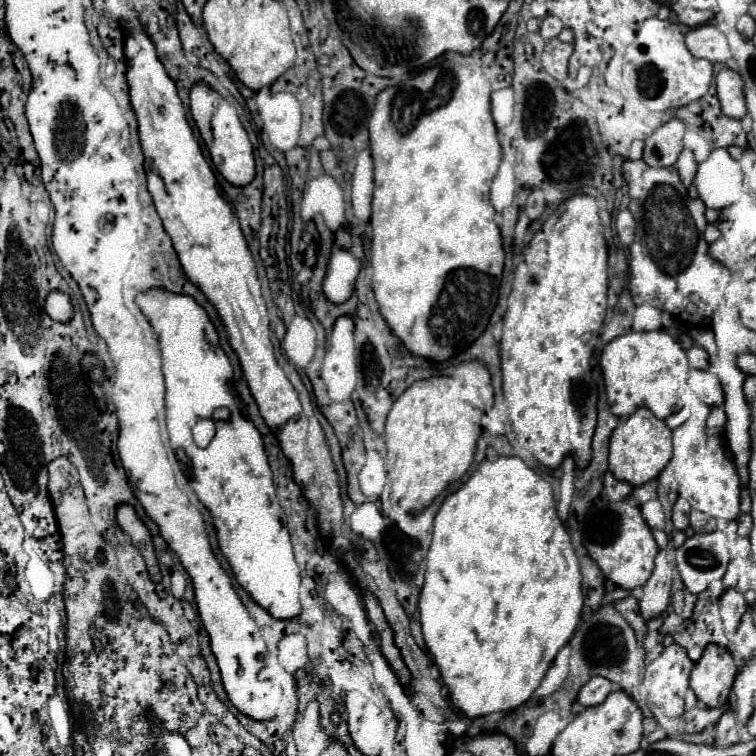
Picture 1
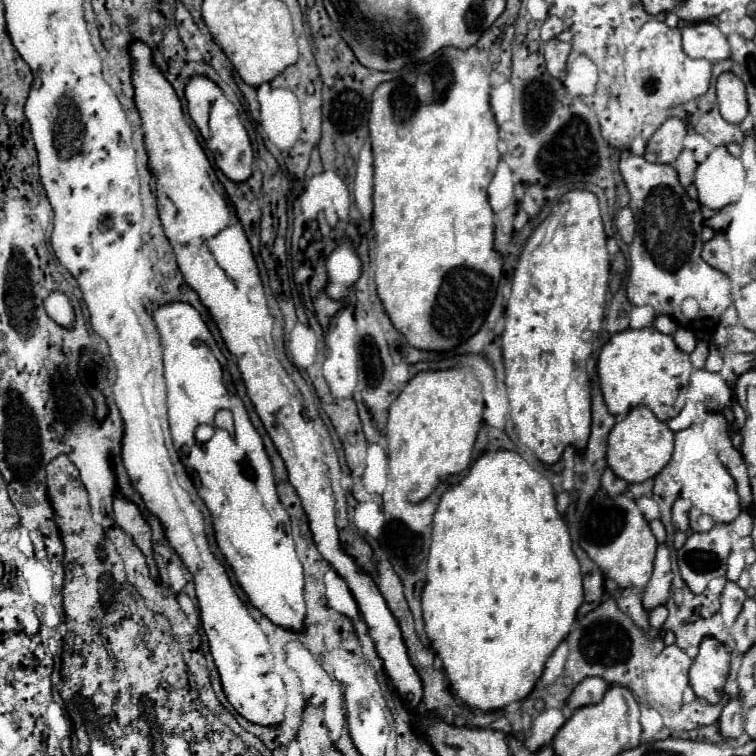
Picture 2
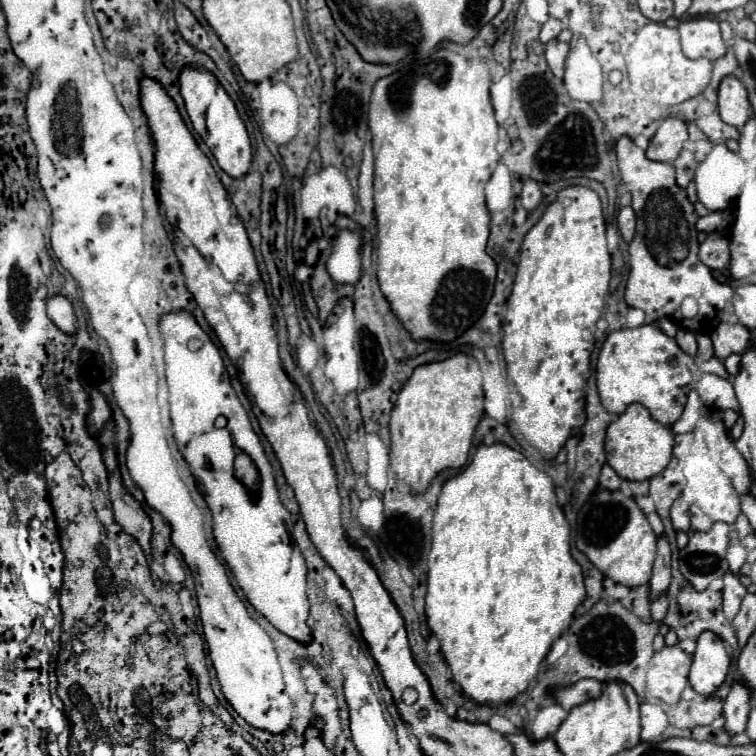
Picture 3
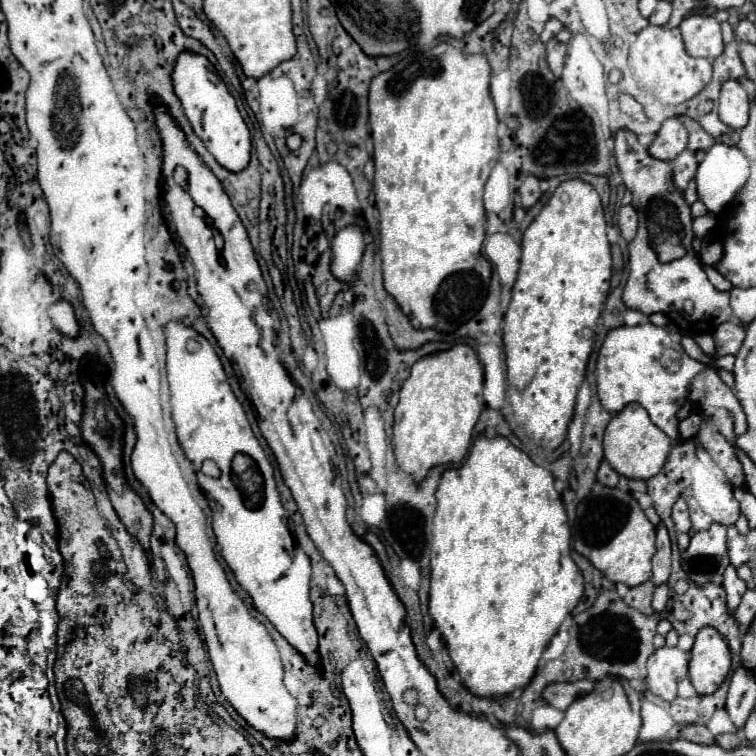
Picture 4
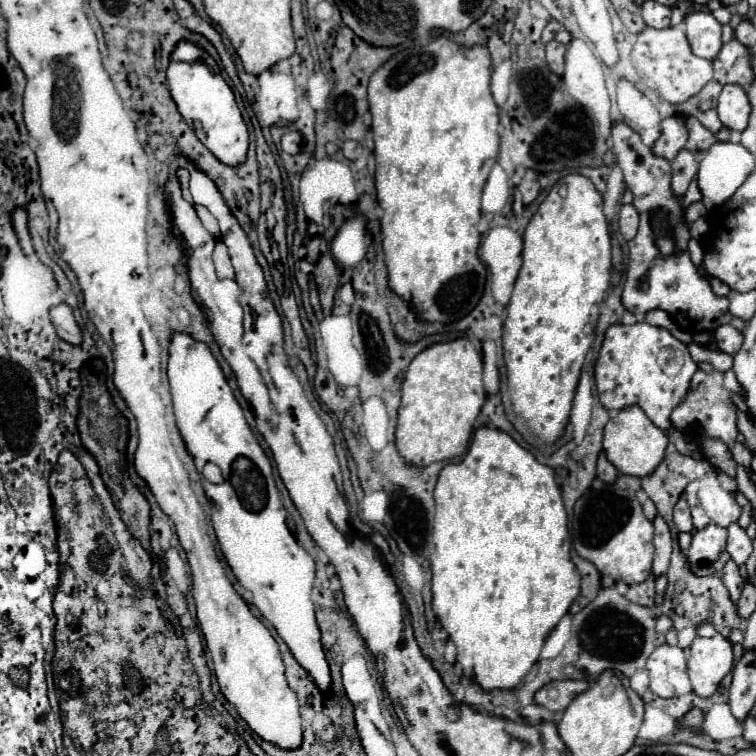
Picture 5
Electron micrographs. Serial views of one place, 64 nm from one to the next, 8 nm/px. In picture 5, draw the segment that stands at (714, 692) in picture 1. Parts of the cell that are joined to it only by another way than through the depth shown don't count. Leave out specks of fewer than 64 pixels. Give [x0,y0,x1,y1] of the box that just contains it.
[688,624,734,696]

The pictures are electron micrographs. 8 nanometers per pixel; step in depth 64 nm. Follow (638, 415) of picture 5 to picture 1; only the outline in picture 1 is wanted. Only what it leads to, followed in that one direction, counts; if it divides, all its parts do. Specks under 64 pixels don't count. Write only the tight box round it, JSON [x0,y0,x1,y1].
[608,408,672,486]

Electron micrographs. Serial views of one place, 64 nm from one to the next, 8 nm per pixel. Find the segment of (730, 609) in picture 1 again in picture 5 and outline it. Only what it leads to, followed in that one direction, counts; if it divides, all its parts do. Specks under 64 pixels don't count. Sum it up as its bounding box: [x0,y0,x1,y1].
[722,560,744,602]

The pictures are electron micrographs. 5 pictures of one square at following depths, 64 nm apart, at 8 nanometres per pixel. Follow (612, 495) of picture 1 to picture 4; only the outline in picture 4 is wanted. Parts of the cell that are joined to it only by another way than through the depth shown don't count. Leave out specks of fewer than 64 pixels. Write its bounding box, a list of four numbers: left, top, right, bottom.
[598,460,618,486]

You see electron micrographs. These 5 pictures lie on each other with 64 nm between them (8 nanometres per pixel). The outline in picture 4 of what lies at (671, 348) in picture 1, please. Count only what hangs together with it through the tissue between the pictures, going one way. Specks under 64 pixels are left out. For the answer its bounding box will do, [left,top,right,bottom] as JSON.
[596,322,704,444]

